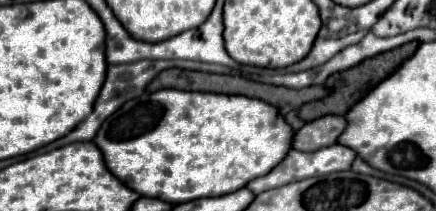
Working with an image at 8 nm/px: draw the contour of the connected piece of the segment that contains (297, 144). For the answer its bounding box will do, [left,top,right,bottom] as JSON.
[292,116,346,152]

